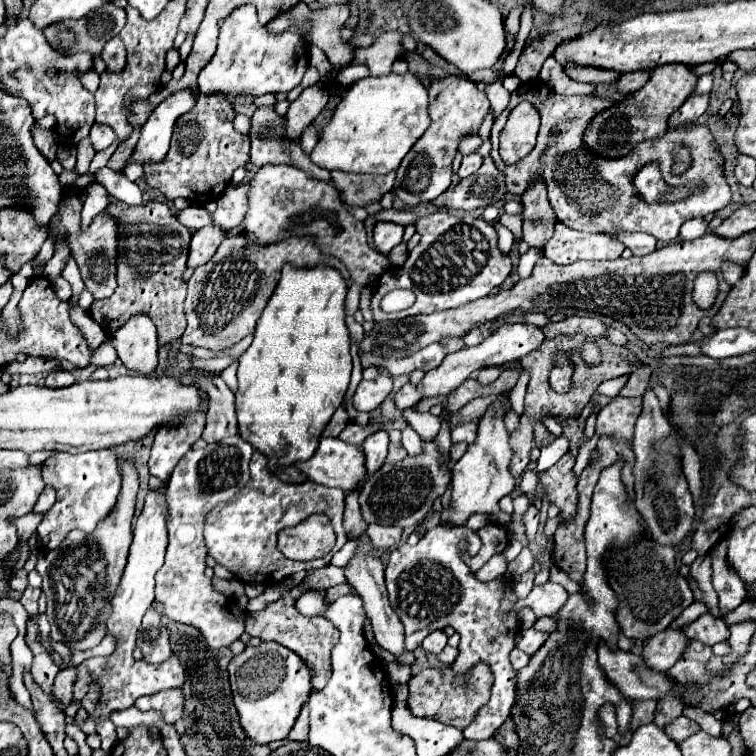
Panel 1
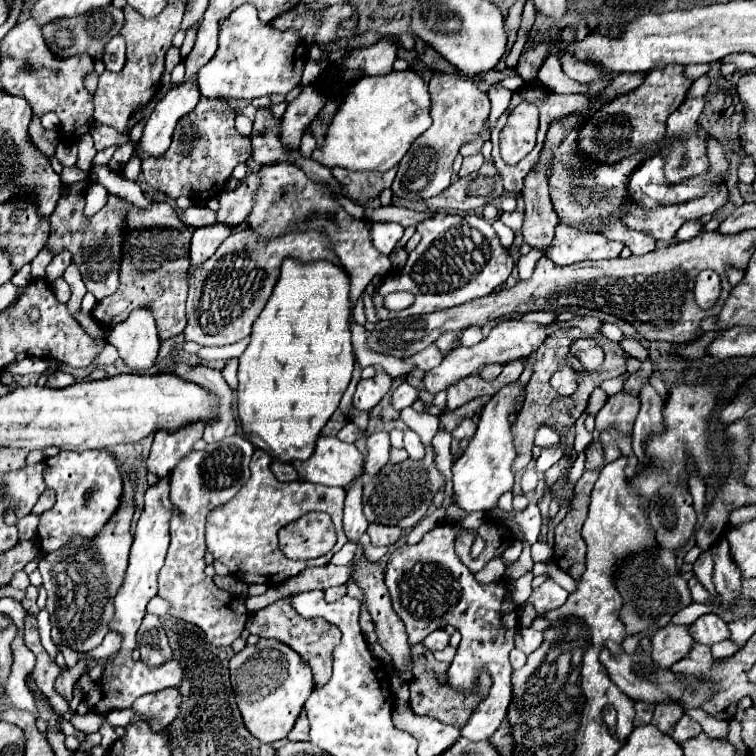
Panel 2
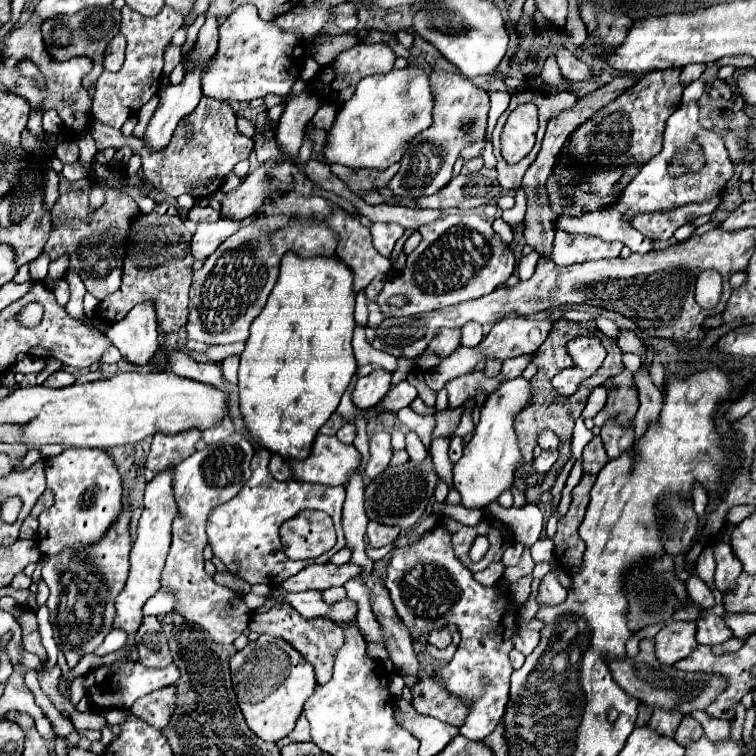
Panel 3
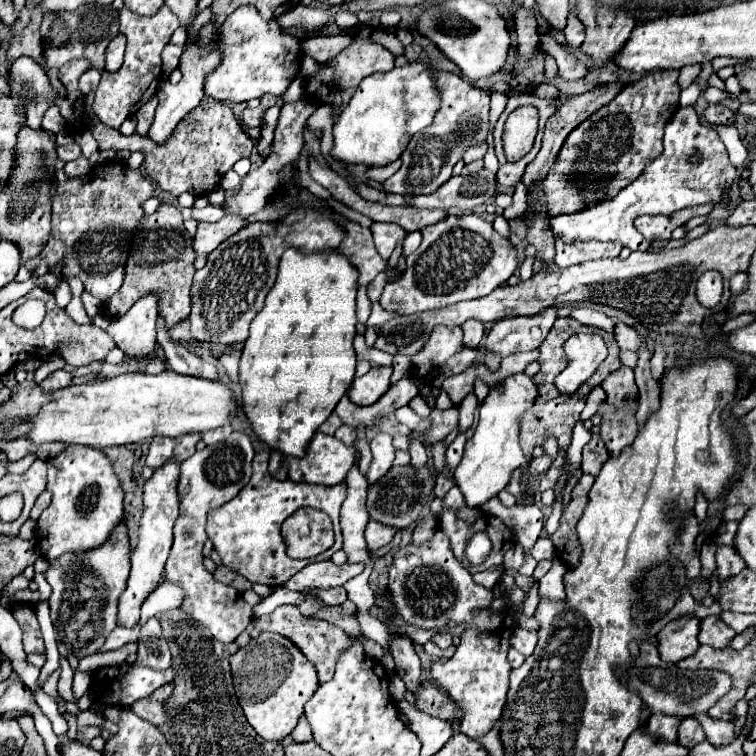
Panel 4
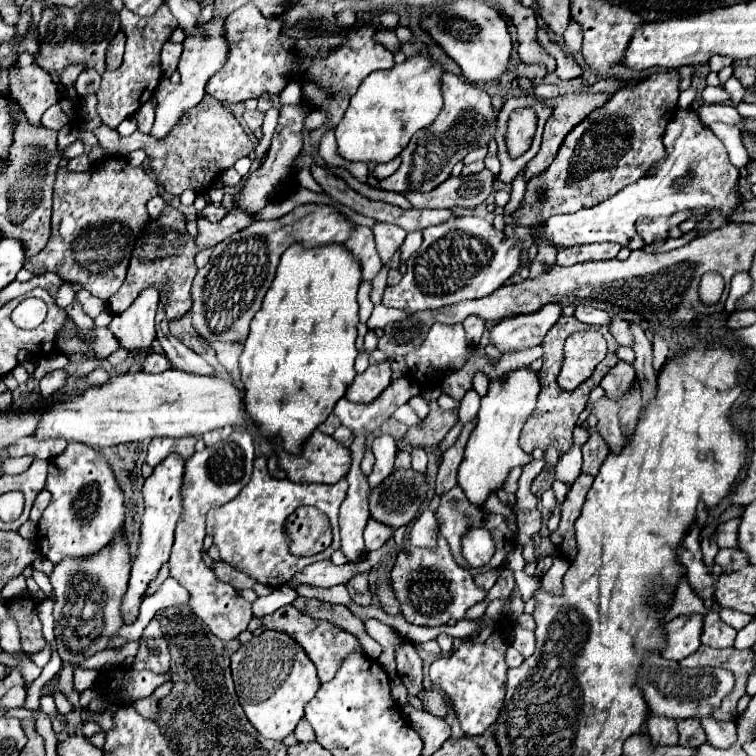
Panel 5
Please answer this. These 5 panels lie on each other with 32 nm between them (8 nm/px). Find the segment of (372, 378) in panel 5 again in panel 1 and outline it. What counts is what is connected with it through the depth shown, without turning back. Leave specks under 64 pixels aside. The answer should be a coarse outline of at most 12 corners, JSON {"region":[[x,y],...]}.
{"region":[[392,378],[362,380],[352,398],[358,412],[372,412],[392,390]]}

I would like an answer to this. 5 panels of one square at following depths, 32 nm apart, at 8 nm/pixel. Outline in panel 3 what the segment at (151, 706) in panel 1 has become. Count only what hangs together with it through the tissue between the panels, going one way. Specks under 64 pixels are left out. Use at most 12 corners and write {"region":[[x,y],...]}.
{"region":[[176,688],[156,690],[130,708],[154,728],[172,716]]}

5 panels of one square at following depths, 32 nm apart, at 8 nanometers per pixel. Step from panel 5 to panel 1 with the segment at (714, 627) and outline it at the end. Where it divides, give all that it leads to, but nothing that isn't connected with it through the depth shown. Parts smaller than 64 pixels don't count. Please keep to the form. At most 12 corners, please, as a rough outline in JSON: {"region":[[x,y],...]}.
{"region":[[712,614],[684,626],[692,640],[714,644],[728,640],[724,620]]}

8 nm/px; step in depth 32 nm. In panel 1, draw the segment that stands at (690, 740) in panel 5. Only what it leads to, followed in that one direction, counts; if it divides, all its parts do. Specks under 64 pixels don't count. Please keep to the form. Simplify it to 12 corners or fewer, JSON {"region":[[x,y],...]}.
{"region":[[676,718],[664,728],[674,742],[684,742],[700,732],[694,720]]}

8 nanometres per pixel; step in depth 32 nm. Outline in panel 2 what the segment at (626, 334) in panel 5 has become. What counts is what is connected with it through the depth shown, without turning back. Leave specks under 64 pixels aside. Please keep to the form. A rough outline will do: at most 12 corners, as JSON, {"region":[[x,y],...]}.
{"region":[[624,336],[620,348],[640,360],[648,358],[646,350],[638,340]]}

